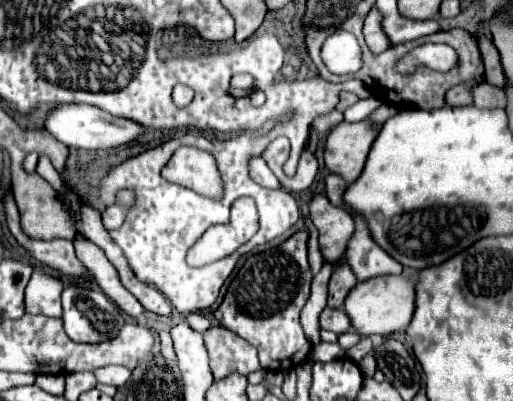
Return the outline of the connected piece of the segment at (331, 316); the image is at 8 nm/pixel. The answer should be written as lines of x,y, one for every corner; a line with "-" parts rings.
325,308
321,312
321,328
325,330
333,330
335,334
343,334
347,330
351,330
351,320
345,314
345,310
335,310
335,308

